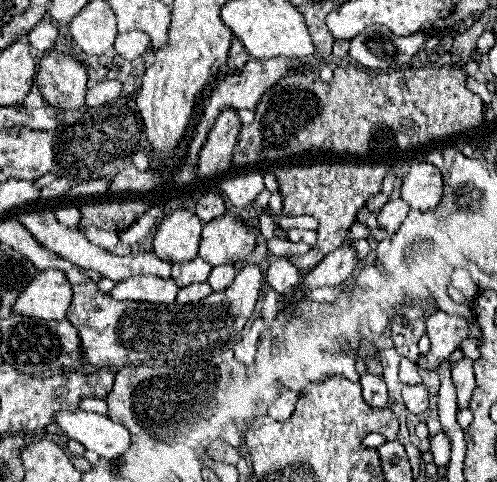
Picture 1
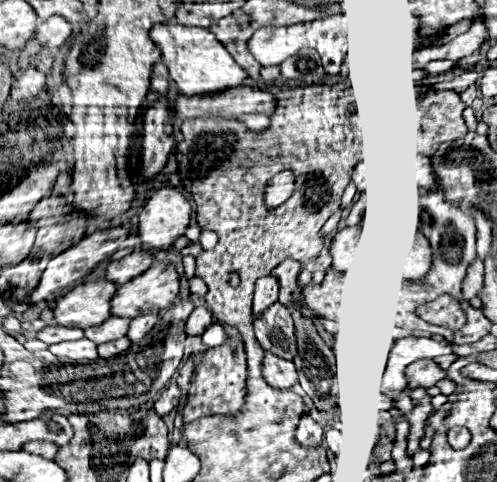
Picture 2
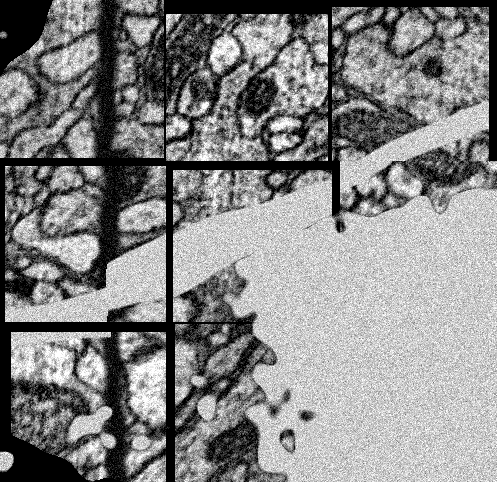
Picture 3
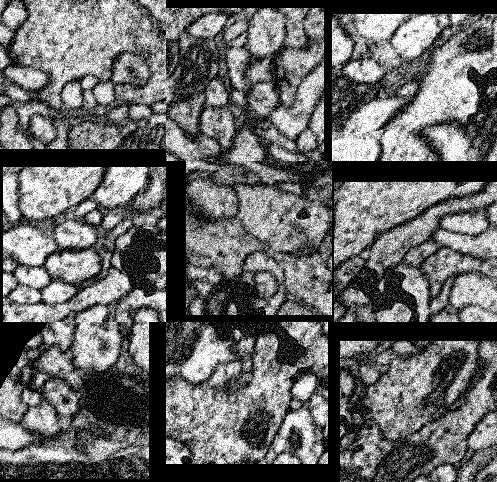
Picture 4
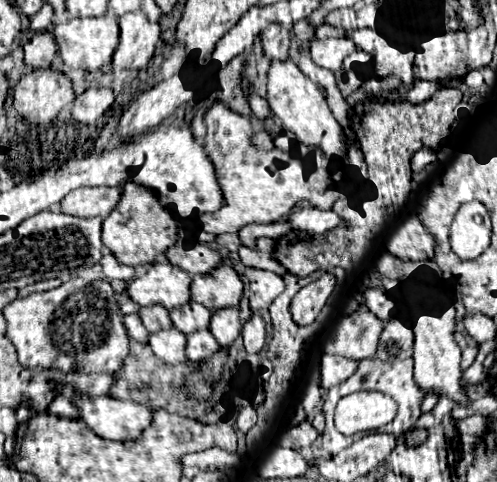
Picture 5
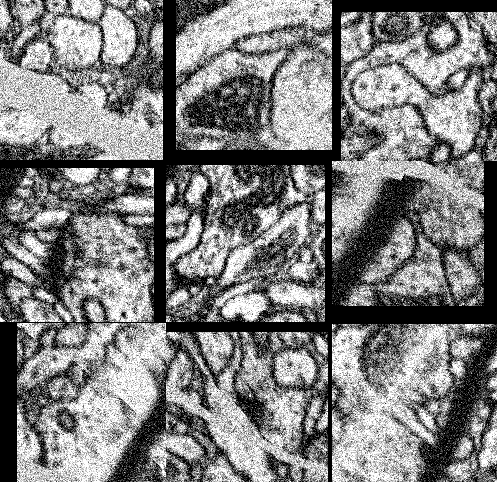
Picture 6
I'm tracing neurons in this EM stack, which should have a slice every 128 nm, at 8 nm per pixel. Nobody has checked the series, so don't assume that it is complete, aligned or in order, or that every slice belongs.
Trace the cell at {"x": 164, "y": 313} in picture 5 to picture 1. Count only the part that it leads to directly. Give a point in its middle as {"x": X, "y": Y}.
{"x": 70, "y": 244}

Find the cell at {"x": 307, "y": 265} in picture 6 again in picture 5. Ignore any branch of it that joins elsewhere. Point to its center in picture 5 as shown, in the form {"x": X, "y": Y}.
{"x": 305, "y": 435}

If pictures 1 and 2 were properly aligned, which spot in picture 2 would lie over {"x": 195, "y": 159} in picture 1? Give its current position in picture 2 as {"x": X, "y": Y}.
{"x": 119, "y": 169}

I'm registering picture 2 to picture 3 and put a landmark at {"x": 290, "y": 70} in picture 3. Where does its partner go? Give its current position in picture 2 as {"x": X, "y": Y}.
{"x": 226, "y": 401}

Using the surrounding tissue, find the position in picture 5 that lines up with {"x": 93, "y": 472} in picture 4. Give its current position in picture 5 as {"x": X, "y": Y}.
{"x": 28, "y": 252}

